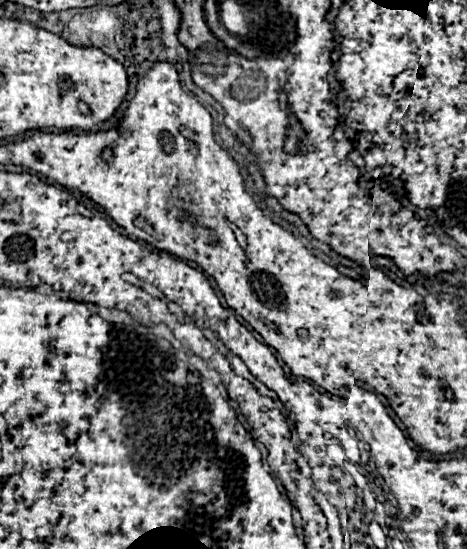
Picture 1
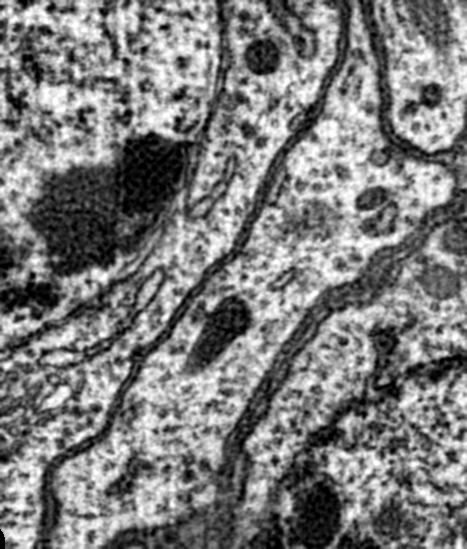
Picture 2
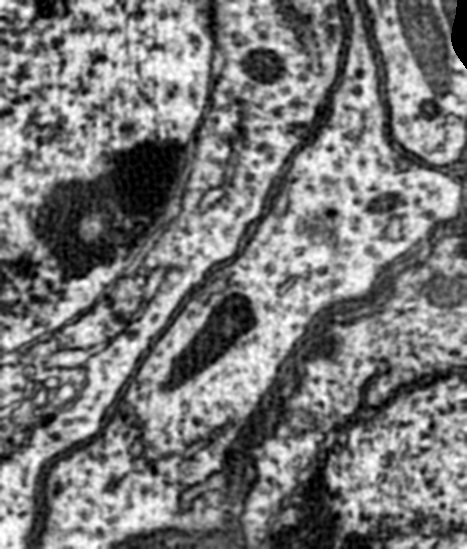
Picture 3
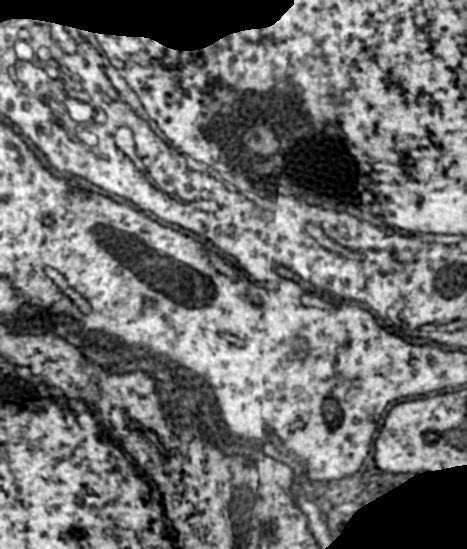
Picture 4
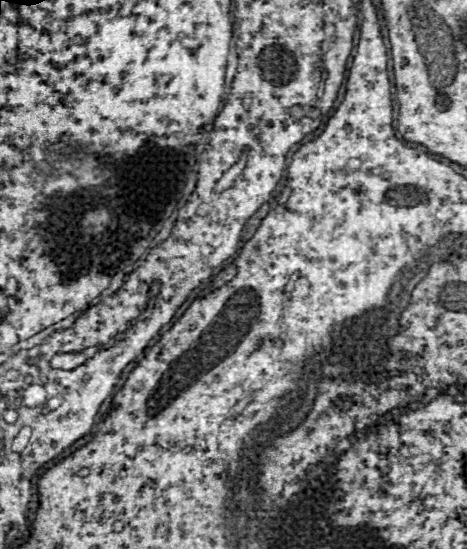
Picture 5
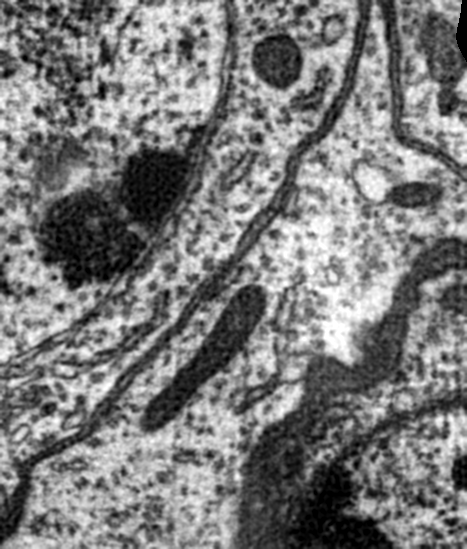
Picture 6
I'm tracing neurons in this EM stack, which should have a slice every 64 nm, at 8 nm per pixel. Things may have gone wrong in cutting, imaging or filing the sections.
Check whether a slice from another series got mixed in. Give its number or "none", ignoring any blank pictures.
none

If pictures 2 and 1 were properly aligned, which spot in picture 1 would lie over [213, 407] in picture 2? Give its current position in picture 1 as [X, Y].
[354, 312]

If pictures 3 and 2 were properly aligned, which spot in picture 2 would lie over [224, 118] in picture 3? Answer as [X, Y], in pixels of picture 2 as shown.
[230, 115]

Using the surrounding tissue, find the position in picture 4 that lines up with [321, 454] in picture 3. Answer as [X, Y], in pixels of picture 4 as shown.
[65, 390]

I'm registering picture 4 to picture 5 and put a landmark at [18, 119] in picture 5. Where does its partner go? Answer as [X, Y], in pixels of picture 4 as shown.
[367, 40]

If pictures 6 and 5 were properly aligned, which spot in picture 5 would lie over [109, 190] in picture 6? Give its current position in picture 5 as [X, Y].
[109, 192]

